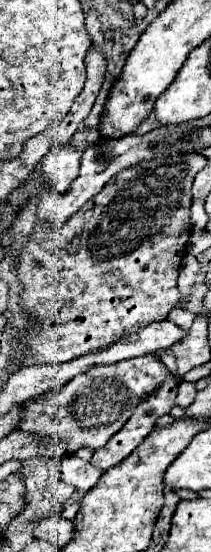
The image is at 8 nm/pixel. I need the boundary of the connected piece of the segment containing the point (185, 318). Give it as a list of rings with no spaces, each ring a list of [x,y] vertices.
[[[174,308],[172,312],[170,312],[170,316],[168,316],[176,326],[180,326],[182,330],[184,330],[184,334],[188,334],[190,332],[190,326],[192,326],[192,322],[194,322],[194,314],[190,314],[190,312],[186,312],[186,310],[180,310],[180,308]]]

